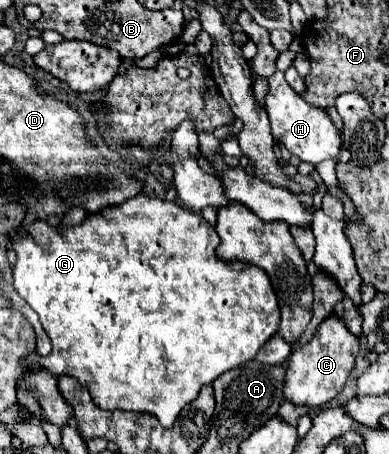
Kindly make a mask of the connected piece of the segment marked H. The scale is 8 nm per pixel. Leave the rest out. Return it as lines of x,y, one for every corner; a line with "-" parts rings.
275,72
269,78
269,96
267,96
267,110
269,110
269,120
271,120
271,130
273,138
281,140
287,150
295,156
299,156
303,162
319,164
329,158
337,158
343,146
341,132
335,128
333,120
323,108
307,104
301,96
293,92
293,88
287,84
283,78
283,72

